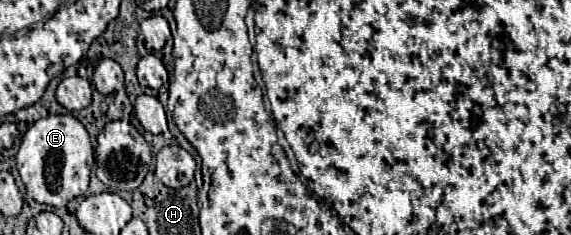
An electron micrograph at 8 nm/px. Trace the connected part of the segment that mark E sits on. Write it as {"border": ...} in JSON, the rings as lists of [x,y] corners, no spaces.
{"border":[[[53,114],[37,120],[21,138],[17,152],[17,170],[33,200],[61,208],[71,198],[81,196],[89,186],[89,174],[95,166],[93,146],[85,126],[71,114]]]}

